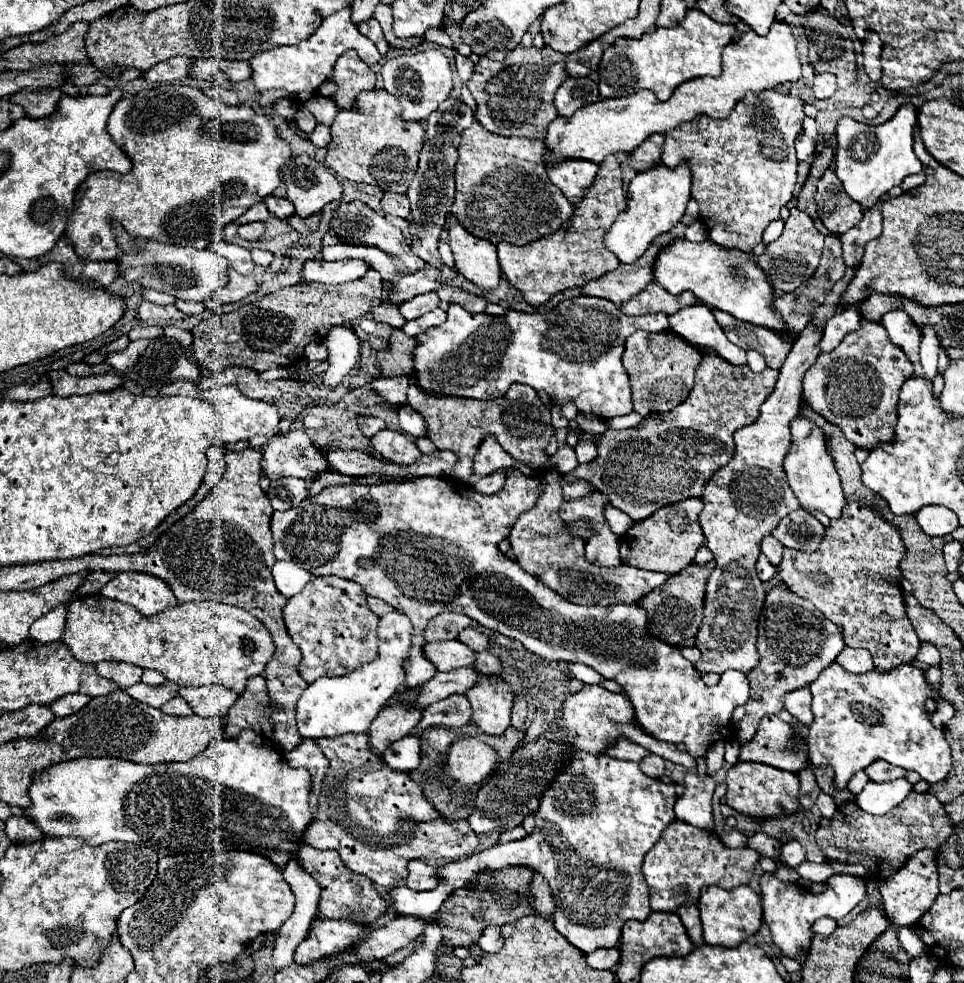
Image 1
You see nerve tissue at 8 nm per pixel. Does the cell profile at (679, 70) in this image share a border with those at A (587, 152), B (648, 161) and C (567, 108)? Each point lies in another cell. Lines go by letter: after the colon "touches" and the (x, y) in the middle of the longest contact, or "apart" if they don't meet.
A: touches (678, 85)
B: apart
C: touches (598, 90)

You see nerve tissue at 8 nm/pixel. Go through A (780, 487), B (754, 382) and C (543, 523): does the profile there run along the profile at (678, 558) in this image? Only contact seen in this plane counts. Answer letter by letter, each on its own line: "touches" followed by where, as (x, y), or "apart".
A: touches (698, 520)
B: touches (664, 506)
C: touches (646, 570)

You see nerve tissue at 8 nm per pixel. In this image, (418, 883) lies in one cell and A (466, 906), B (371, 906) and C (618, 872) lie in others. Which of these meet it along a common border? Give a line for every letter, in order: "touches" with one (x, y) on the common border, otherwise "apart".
A: apart
B: apart
C: touches (431, 888)

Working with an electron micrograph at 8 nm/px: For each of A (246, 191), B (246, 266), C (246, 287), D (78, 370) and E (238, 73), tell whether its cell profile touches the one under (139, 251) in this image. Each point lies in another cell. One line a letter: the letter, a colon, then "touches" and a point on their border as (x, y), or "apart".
A: touches (143, 237)
B: touches (219, 254)
C: touches (216, 289)
D: apart
E: apart

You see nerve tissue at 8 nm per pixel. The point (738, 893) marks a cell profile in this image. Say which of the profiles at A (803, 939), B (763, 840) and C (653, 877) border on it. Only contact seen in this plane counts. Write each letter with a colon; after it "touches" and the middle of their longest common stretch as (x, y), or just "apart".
A: touches (762, 907)
B: apart
C: touches (718, 886)

